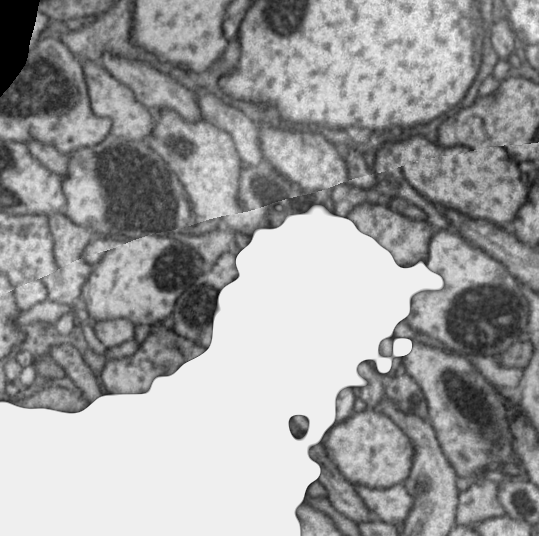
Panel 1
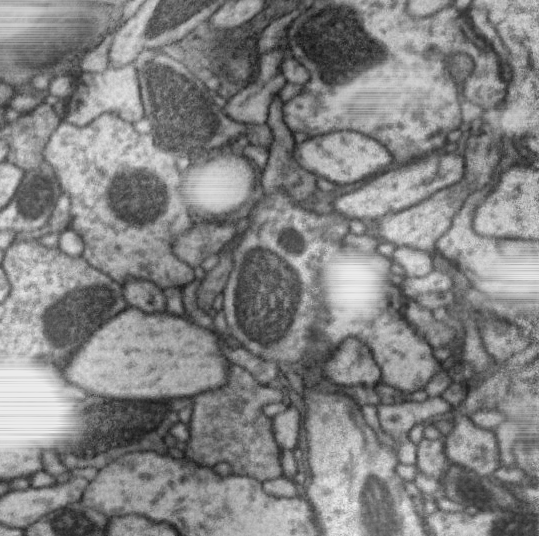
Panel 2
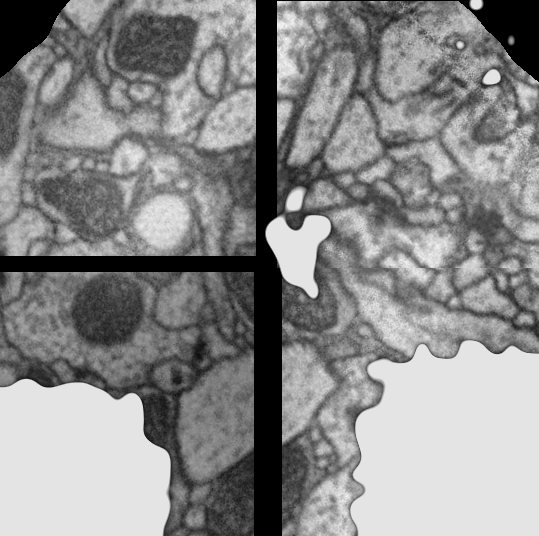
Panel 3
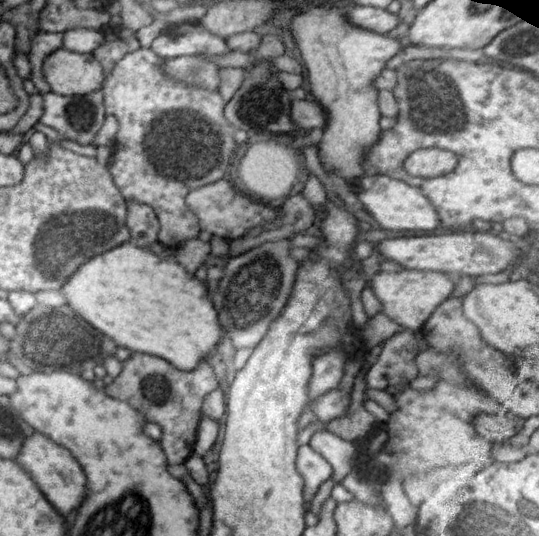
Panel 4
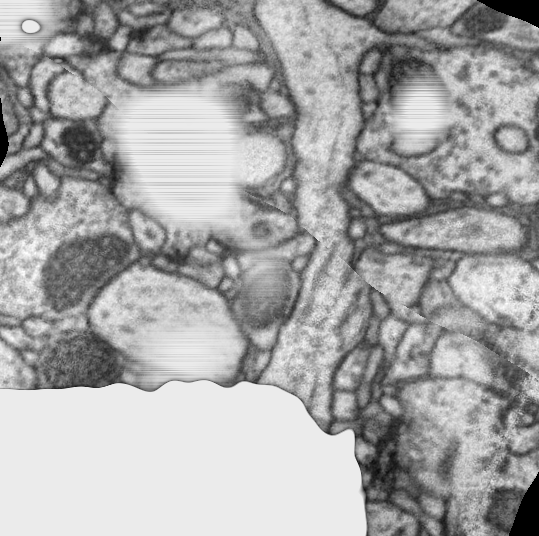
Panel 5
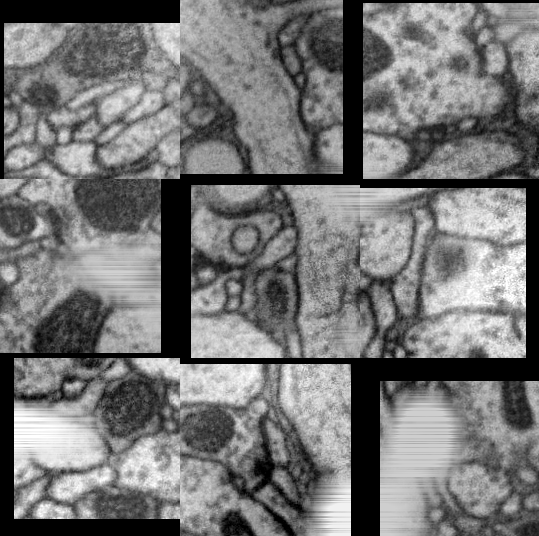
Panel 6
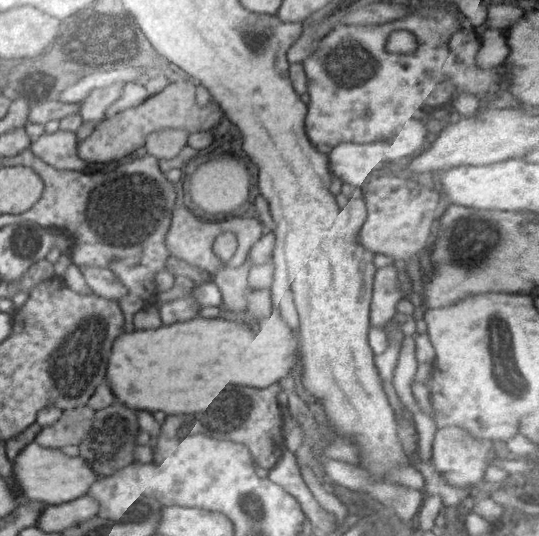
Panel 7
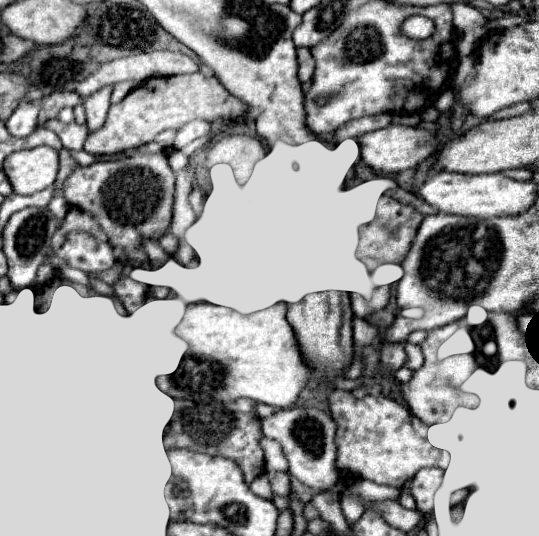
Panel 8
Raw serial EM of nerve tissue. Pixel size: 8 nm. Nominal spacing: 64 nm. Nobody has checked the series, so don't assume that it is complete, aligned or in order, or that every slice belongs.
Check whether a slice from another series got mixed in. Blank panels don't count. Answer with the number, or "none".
1

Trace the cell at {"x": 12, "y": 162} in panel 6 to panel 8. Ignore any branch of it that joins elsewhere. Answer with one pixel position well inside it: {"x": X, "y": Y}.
{"x": 22, "y": 123}

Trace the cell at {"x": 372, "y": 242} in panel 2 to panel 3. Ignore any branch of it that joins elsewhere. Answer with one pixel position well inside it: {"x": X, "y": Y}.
{"x": 322, "y": 194}

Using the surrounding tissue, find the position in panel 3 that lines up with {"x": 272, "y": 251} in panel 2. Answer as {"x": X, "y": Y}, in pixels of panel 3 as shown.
{"x": 245, "y": 241}

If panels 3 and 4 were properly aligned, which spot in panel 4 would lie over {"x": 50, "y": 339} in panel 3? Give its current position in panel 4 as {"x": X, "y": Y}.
{"x": 134, "y": 102}

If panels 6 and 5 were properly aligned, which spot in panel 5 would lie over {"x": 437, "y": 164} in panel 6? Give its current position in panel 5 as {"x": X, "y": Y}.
{"x": 451, "y": 223}

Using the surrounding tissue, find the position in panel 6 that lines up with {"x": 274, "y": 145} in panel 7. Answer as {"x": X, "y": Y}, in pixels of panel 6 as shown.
{"x": 266, "y": 126}

